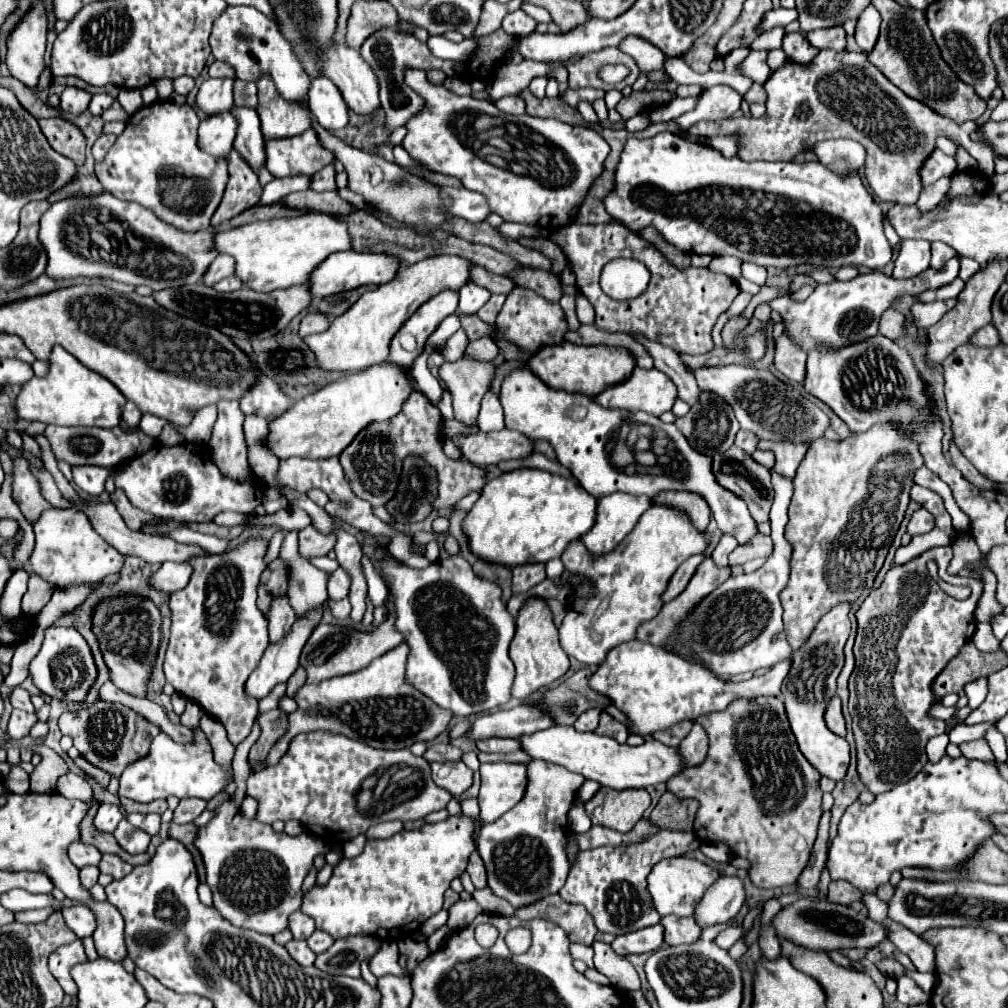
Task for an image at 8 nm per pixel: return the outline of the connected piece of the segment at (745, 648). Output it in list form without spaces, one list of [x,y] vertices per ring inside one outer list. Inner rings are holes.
[[[770,470],[770,474],[772,474],[772,486],[776,492],[774,504],[770,509],[770,536],[774,540],[772,556],[756,572],[730,576],[712,594],[708,594],[706,600],[700,600],[700,604],[696,604],[696,610],[684,616],[684,620],[680,620],[680,624],[676,626],[676,632],[670,636],[668,644],[664,646],[666,652],[682,656],[684,660],[692,664],[700,664],[724,680],[728,680],[734,674],[756,672],[760,668],[772,668],[776,662],[786,660],[792,654],[792,648],[786,642],[786,636],[782,630],[780,592],[788,584],[788,572],[790,572],[792,546],[784,538],[784,528],[788,523],[788,504],[790,504],[794,486],[788,476],[782,476],[774,470]],[[676,644],[690,648],[692,656],[680,654],[676,650]]]

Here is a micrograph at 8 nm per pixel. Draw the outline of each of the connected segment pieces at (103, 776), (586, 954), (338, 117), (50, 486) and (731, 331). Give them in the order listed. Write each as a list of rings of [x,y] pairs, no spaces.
[[[78,756],[78,758],[76,758],[76,766],[78,766],[82,772],[86,772],[88,776],[92,776],[100,786],[108,786],[110,781],[110,774],[108,774],[108,772],[100,772],[100,770],[98,770],[98,768],[94,768],[92,764],[88,764],[82,756]]]
[[[572,944],[572,956],[574,956],[576,960],[586,962],[588,968],[594,968],[594,962],[592,962],[594,952],[592,952],[590,946],[584,946],[584,944]]]
[[[312,80],[312,88],[308,90],[308,104],[322,128],[338,130],[348,124],[348,106],[332,80]]]
[[[32,468],[32,472],[34,472],[34,476],[38,478],[38,482],[42,486],[42,496],[52,506],[56,506],[56,508],[70,508],[70,502],[60,494],[60,490],[56,488],[56,484],[54,484],[54,480],[52,480],[52,476],[50,476],[48,470],[34,470]]]
[[[740,315],[732,317],[723,327],[721,336],[725,346],[731,350],[737,350],[734,338],[737,333],[743,331],[749,324],[749,321]]]

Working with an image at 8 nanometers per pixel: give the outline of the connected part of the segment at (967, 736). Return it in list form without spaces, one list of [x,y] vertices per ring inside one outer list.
[[[988,722],[988,724],[974,724],[974,726],[966,726],[966,724],[958,724],[952,728],[950,732],[950,742],[954,744],[962,744],[962,742],[970,742],[970,740],[978,740],[984,738],[986,732],[990,728],[994,728],[998,722]]]

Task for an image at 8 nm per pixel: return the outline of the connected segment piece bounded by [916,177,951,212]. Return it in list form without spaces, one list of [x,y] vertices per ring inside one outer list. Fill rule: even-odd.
[[[943,177],[934,184],[924,188],[916,202],[921,212],[929,212],[940,202],[949,190],[951,183],[950,177]]]

